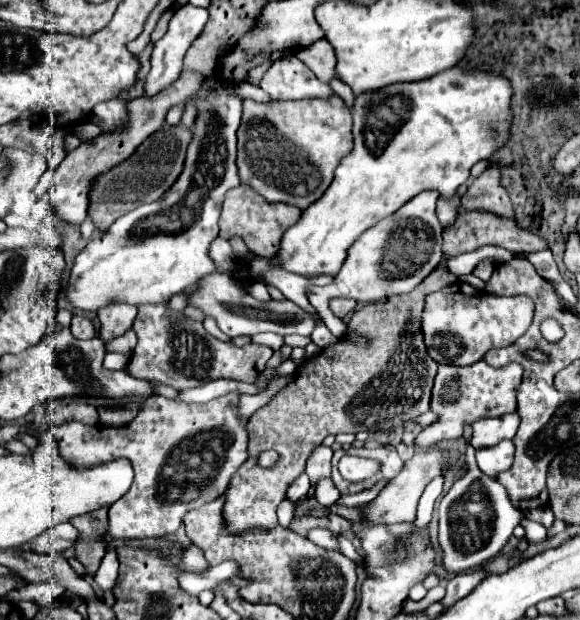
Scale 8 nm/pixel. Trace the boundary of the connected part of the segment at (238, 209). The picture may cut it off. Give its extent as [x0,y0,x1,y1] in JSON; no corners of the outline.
[220,184,300,258]

